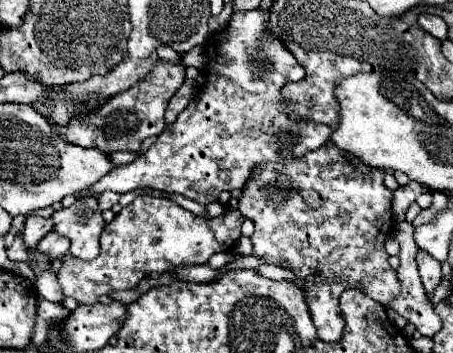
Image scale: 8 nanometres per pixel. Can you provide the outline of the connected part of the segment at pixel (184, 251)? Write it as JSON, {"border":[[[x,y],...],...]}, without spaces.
{"border":[[[137,196],[105,226],[101,234],[101,254],[91,262],[79,262],[65,256],[57,280],[65,296],[75,298],[79,304],[95,304],[103,294],[135,290],[143,278],[155,272],[161,274],[183,266],[207,264],[213,254],[233,248],[241,236],[241,222],[243,216],[235,210],[229,210],[227,226],[223,218],[211,220],[195,216],[169,198]]]}

